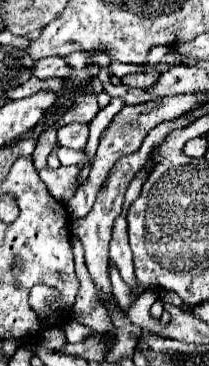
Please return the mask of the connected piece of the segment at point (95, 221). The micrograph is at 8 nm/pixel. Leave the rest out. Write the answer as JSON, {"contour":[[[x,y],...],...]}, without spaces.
{"contour":[[[144,148],[130,154],[130,156],[122,156],[114,168],[108,172],[108,178],[104,182],[104,186],[100,188],[98,196],[96,196],[96,204],[92,208],[92,212],[82,218],[82,220],[74,220],[72,222],[72,234],[76,234],[84,246],[84,252],[86,252],[86,266],[88,270],[108,270],[108,244],[110,244],[110,238],[112,238],[112,224],[116,220],[116,216],[122,212],[122,202],[124,202],[124,192],[126,192],[126,186],[130,184],[130,180],[136,176],[136,172],[140,168],[146,166],[146,160],[150,160],[150,148]]]}

